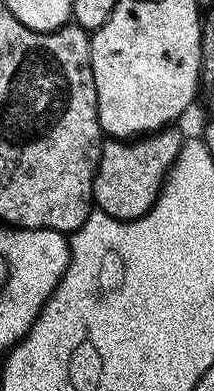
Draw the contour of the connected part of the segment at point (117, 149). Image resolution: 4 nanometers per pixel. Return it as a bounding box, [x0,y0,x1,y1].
[91,127,185,221]

